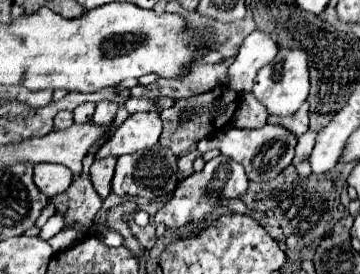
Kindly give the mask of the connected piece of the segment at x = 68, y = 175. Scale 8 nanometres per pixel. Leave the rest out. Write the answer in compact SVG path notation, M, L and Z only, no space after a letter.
M40 163L34 167L34 183L50 199L64 193L72 183L72 171L56 163Z

